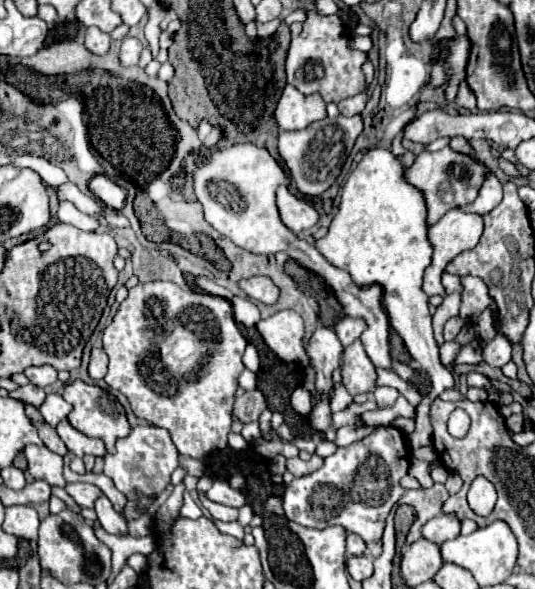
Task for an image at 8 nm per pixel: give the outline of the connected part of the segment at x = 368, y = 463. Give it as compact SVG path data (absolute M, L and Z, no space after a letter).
M380 425L364 439L348 447L336 449L334 455L324 459L324 465L318 471L294 479L286 487L286 517L294 523L312 529L326 529L326 525L342 525L346 531L360 535L368 543L372 553L378 557L384 519L404 495L404 489L400 487L400 477L404 477L410 467L410 459L404 445L406 437L400 429L394 429L392 425Z

